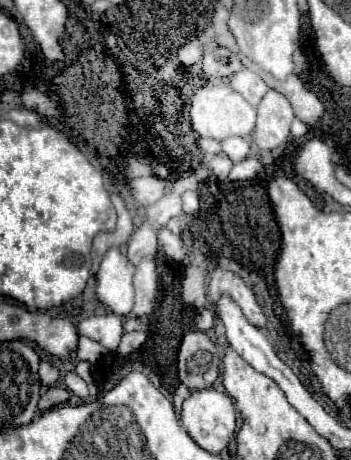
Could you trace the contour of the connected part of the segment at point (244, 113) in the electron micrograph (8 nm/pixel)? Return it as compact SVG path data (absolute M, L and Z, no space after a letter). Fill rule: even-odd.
M207 84L199 88L193 94L191 100L191 126L201 138L213 138L213 140L225 140L229 136L249 136L255 128L255 116L257 110L235 90L231 90L227 84Z

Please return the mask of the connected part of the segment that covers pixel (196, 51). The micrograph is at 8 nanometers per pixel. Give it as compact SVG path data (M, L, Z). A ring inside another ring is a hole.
M191 37L191 41L186 41L177 51L180 63L189 67L199 62L203 57L202 45L197 37Z

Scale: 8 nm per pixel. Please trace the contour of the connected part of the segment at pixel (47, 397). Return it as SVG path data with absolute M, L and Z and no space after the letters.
M53 386L53 388L43 392L43 396L39 400L39 410L45 412L45 410L49 410L49 408L53 408L57 404L63 404L67 400L69 400L69 390L61 388L61 386Z

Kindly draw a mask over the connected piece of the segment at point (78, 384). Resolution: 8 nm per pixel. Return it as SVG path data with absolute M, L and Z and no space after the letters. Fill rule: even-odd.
M67 372L67 374L65 374L65 386L67 386L77 398L87 398L87 396L89 396L89 386L87 386L87 382L85 382L81 376L77 376L77 372Z

